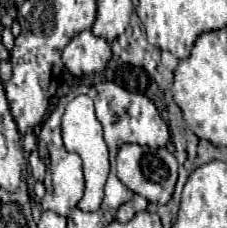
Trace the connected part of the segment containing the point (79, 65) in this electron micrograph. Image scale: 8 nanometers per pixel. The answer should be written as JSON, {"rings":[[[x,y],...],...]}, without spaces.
{"rings":[[[81,31],[63,49],[63,63],[73,75],[101,73],[111,59],[111,45],[95,37],[91,31]]]}

